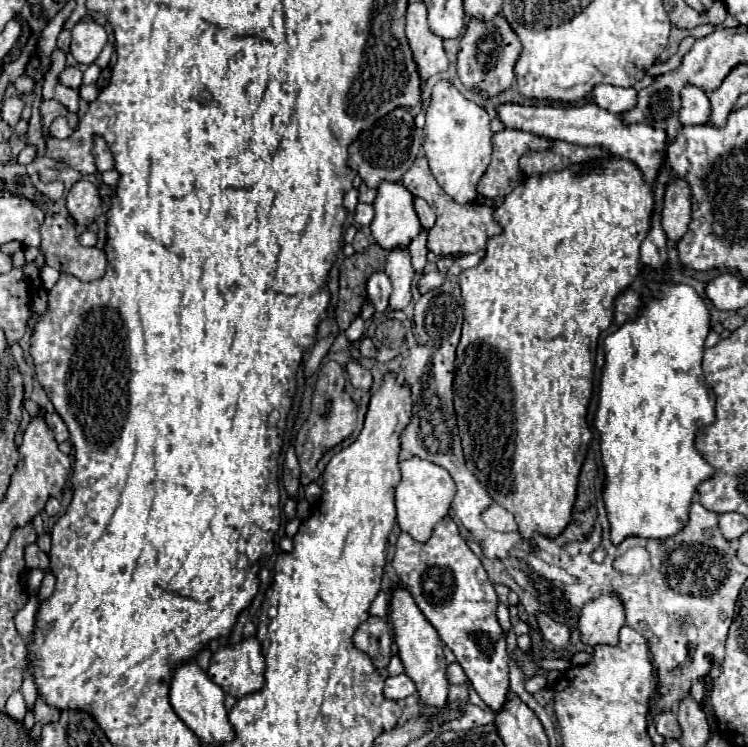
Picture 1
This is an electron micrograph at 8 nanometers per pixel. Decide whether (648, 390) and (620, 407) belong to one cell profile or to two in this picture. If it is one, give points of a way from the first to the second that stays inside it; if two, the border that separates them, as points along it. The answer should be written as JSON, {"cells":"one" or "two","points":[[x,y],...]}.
{"cells":"one","points":[[631,394]]}

